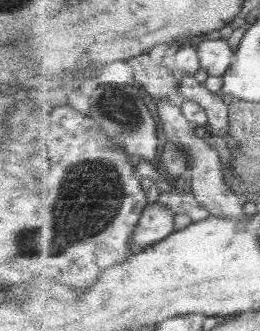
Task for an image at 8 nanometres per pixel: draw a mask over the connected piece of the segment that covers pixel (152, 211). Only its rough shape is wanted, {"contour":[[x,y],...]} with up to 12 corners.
{"contour":[[159,202],[148,205],[132,245],[146,248],[176,231],[176,216]]}

